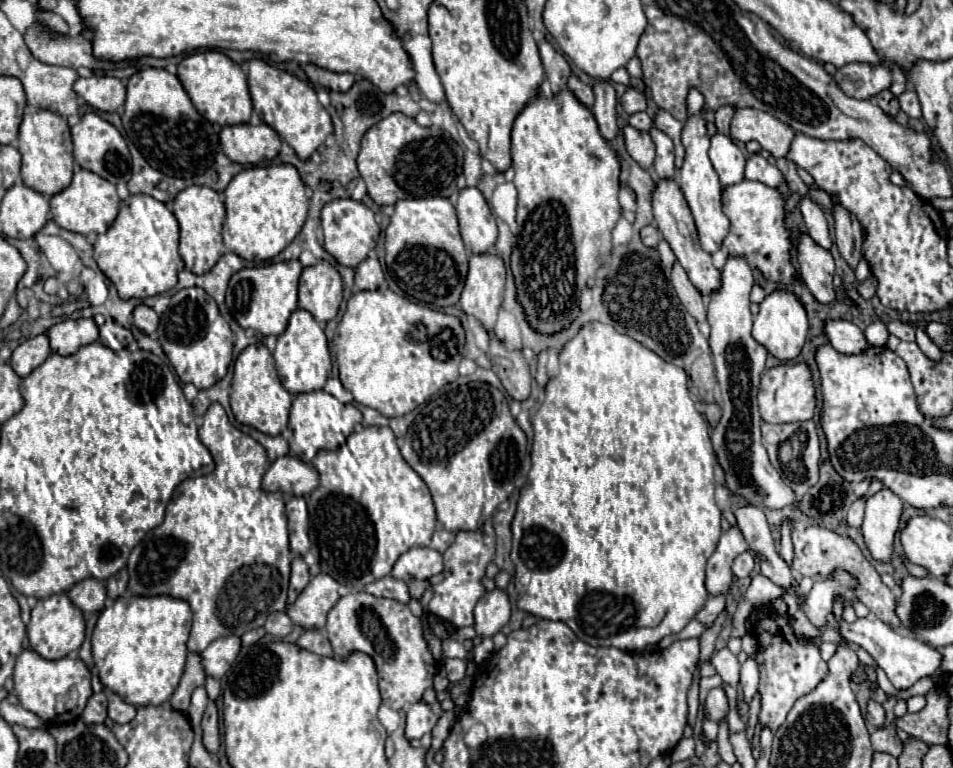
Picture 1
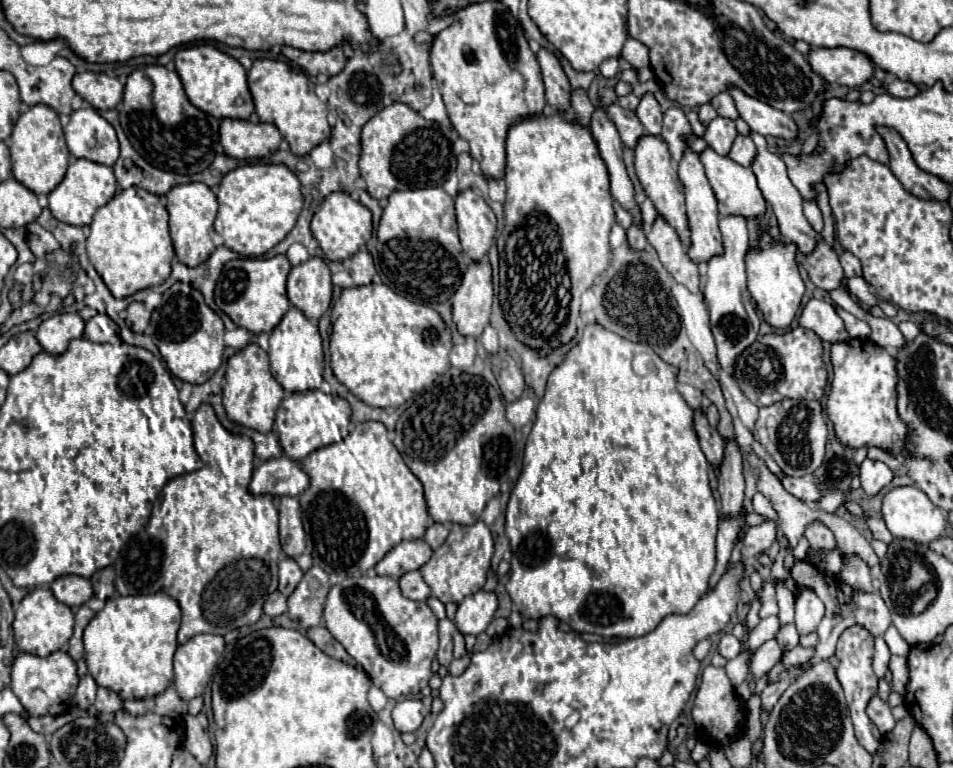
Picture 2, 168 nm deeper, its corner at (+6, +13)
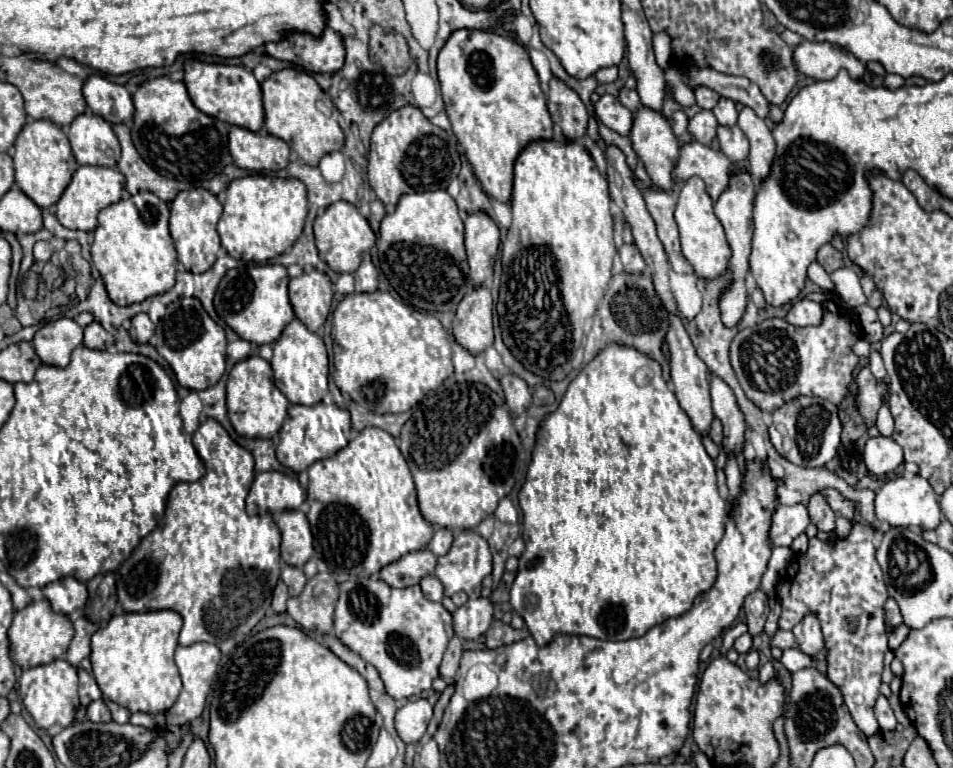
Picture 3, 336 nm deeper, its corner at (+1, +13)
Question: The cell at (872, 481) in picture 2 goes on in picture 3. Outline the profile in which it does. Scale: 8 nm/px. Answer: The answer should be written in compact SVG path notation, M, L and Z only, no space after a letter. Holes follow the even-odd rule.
M880 435L876 439L868 439L866 449L864 449L864 463L872 475L884 477L884 475L896 471L896 467L900 467L904 463L902 449L890 437Z

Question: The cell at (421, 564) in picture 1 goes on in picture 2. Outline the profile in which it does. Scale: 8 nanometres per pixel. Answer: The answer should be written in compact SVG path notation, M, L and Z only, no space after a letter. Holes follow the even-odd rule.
M423 539L417 541L403 541L395 549L391 549L377 565L375 573L379 577L393 577L399 579L409 571L417 571L431 559L431 549L425 545Z

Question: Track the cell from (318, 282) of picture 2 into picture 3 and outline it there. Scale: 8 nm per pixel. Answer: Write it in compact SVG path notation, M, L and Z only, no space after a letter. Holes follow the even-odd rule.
M318 269L304 271L300 277L290 279L288 291L296 317L310 331L318 331L330 313L330 305L334 297L328 275Z

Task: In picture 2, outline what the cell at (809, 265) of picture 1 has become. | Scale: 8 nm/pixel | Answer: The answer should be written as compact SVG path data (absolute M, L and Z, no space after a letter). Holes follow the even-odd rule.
M751 131L751 139L755 141L755 147L757 147L757 155L751 161L751 169L753 169L755 177L757 177L757 185L759 185L759 189L763 193L763 197L765 197L765 201L773 207L773 213L775 213L775 217L779 221L781 235L785 237L785 241L793 241L799 247L799 255L811 253L813 251L813 245L815 245L817 233L813 231L813 227L807 223L807 219L803 215L803 199L797 193L797 189L793 189L793 183L787 177L785 163L781 161L779 155L775 155L775 153L771 153L767 149L767 141L765 141L763 135Z

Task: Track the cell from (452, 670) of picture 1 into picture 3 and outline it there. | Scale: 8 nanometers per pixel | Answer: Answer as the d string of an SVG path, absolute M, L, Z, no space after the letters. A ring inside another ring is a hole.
M454 635L450 639L448 649L444 653L444 659L442 659L442 665L440 665L440 675L442 677L446 677L446 679L456 677L458 663L460 663L460 655L462 655L462 643L464 643L464 639L460 639L458 635Z

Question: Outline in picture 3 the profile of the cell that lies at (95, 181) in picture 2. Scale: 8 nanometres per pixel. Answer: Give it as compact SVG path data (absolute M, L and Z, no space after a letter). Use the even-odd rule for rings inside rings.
M80 165L72 175L70 185L64 189L62 197L56 203L56 217L68 229L94 231L98 225L100 209L122 199L124 193L124 177L118 169L98 167L98 165Z

